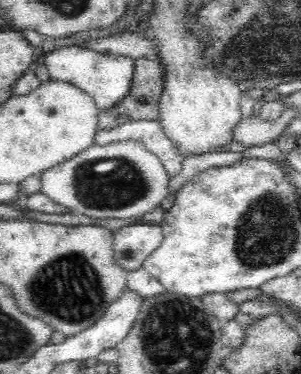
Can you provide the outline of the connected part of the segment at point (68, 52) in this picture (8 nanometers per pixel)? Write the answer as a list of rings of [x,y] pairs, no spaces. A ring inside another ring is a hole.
[[[70,46],[50,52],[41,58],[49,70],[50,79],[75,84],[94,97],[100,113],[113,111],[133,90],[135,58],[114,53],[96,52],[89,47]]]

